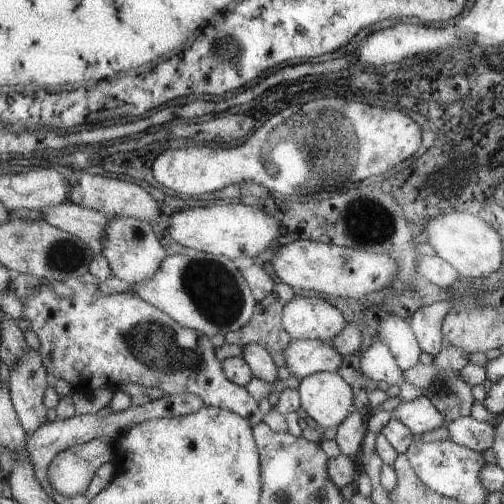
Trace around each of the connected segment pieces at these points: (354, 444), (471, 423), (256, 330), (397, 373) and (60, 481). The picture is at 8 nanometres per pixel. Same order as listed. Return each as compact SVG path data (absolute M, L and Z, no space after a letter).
M357 410L351 411L337 425L335 444L339 446L341 455L355 456L357 450L361 448L363 438L366 435L366 428L363 425L361 415Z
M459 417L447 423L448 438L456 445L483 452L491 448L493 442L493 425L479 422L472 417Z
M285 283L274 284L273 290L255 303L250 319L239 330L224 334L224 342L239 347L260 344L273 359L275 368L285 366L282 350L293 339L283 328L281 317L283 306L294 297L293 290Z
M374 337L373 342L359 355L359 370L368 380L379 382L383 380L385 384L399 385L404 381L402 370L396 365L395 359L389 350L387 344L384 344L380 338Z
M96 437L89 442L57 452L47 466L51 488L63 496L83 495L101 464L112 462L114 441Z

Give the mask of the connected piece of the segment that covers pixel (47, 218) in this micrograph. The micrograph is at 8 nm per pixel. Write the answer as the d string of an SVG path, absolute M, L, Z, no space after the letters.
M69 201L57 206L47 206L39 212L42 214L42 221L86 242L93 255L101 255L101 236L107 224L103 214Z

